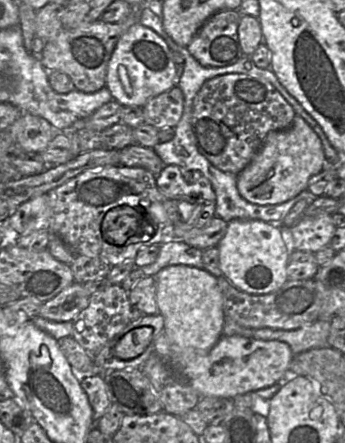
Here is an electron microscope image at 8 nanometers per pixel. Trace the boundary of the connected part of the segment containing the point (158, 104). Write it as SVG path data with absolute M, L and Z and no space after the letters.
M175 85L170 90L153 97L146 103L146 105L142 107L144 114L144 124L151 125L159 130L167 127L175 128L181 119L183 113L183 104L183 93L178 85Z

